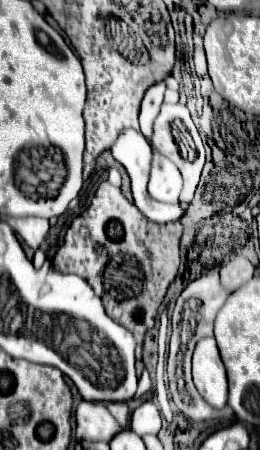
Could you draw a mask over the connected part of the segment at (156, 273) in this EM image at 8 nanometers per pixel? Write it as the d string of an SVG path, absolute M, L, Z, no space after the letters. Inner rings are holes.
M105 180L101 182L91 206L73 220L65 242L53 258L53 266L57 270L73 272L85 278L103 300L105 312L133 332L137 340L137 360L141 360L145 332L153 328L157 308L163 302L169 284L177 276L181 232L181 222L155 224L145 218L119 188ZM109 222L119 222L123 226L123 238L111 240L107 236Z

